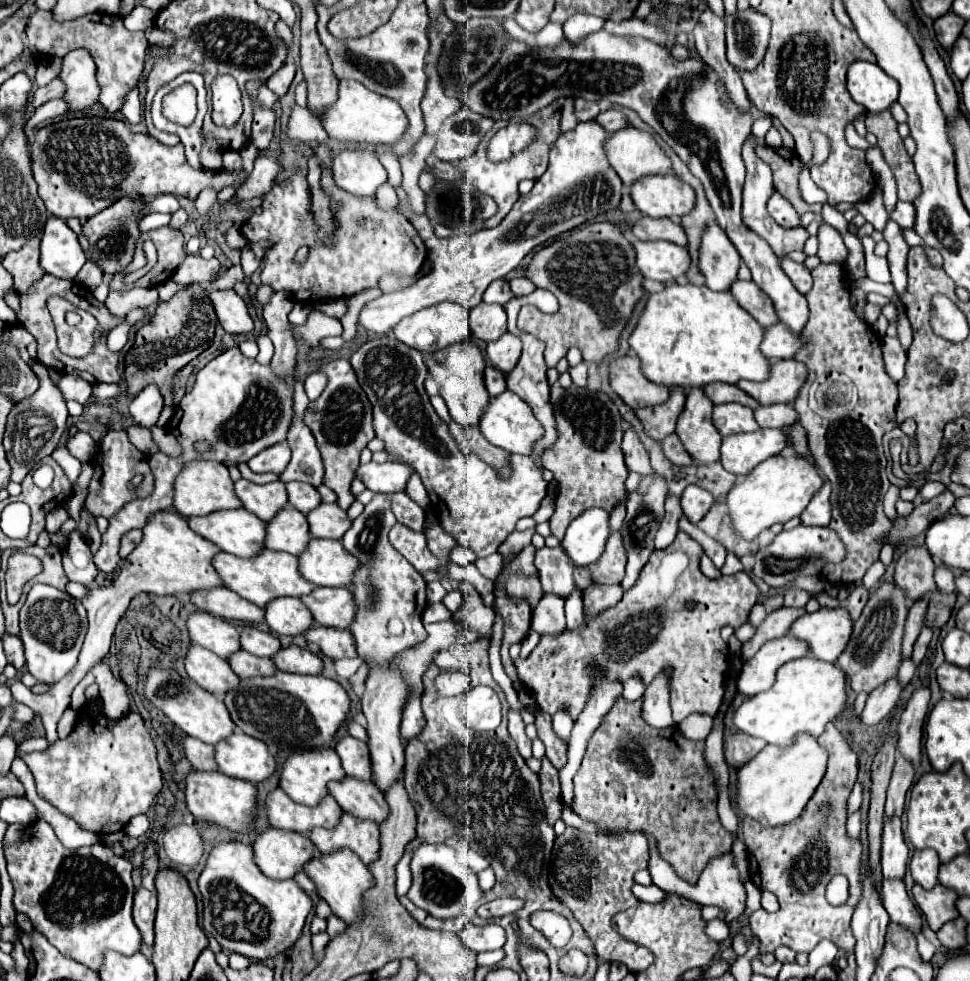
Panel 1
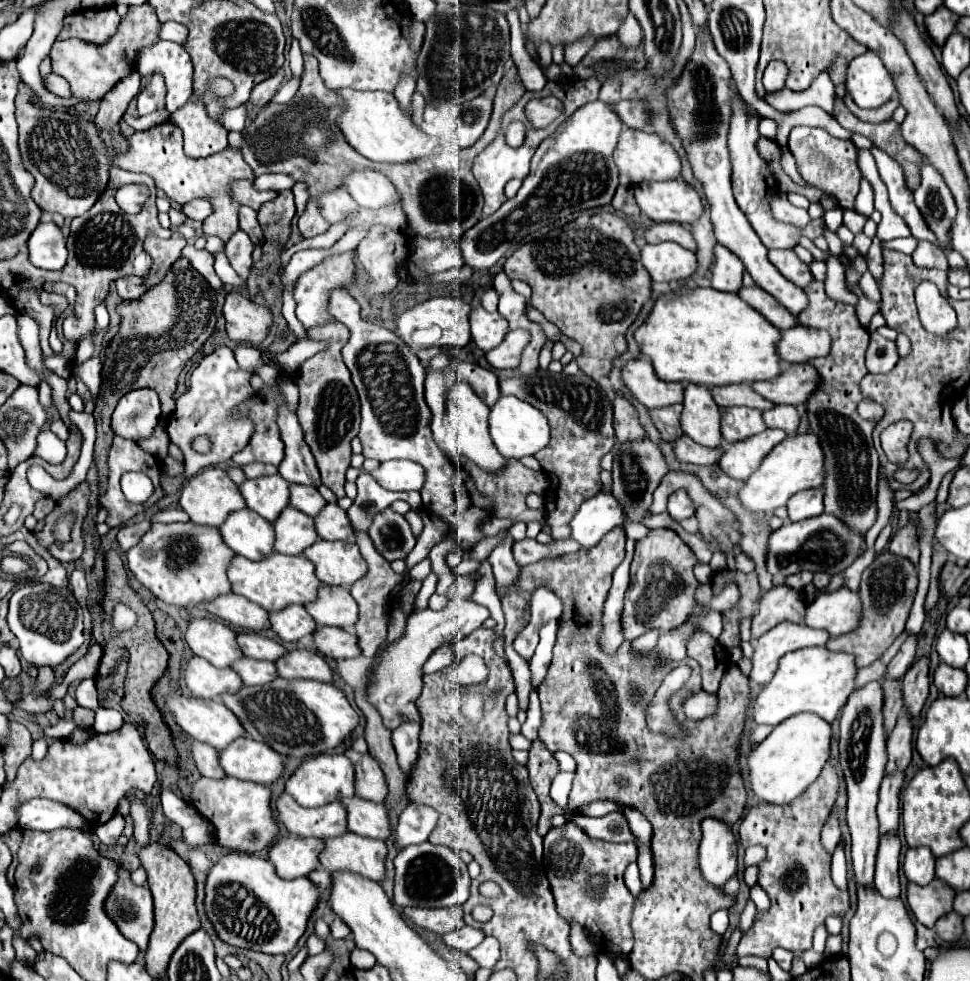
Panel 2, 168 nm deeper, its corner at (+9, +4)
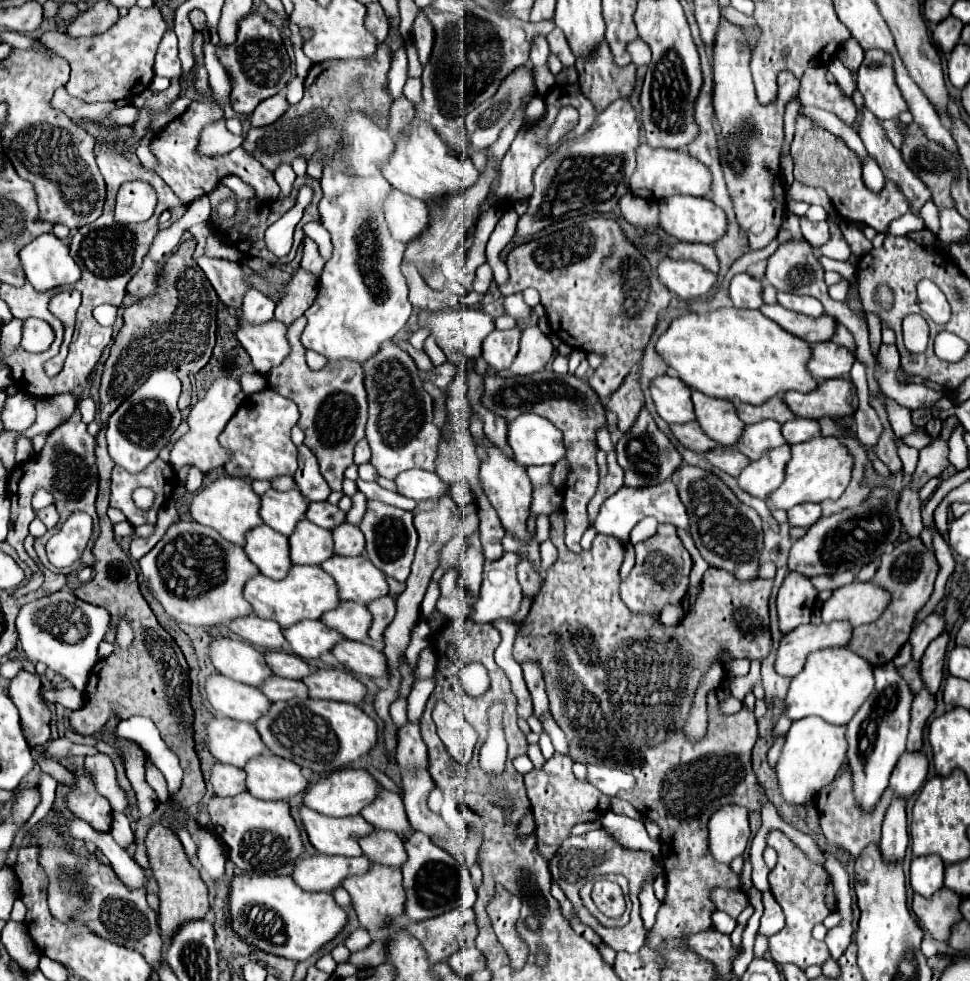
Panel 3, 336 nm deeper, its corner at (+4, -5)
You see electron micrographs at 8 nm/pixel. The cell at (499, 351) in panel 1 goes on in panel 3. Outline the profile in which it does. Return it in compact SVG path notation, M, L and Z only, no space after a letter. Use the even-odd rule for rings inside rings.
M528 326L526 330L522 330L520 350L514 362L510 364L508 372L510 374L532 374L532 372L544 370L552 352L554 352L554 346L548 340L548 336L542 334L538 326Z

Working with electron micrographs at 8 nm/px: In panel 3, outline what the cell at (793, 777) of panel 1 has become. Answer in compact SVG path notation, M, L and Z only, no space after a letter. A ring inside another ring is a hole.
M814 716L792 722L792 728L788 730L782 746L782 754L776 762L778 790L784 802L804 804L812 800L824 786L828 786L836 778L848 750L844 732L846 726L834 726Z

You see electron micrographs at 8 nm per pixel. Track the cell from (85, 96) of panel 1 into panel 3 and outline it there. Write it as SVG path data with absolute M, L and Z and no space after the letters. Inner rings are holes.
M134 6L102 36L70 38L64 32L46 32L40 42L70 64L72 72L66 84L70 96L84 102L114 102L120 98L134 98L148 88L154 76L156 48L166 30L168 28L156 6L146 10Z

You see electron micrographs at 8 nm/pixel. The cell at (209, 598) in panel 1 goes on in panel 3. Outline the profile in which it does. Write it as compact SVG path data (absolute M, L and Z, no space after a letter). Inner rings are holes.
M256 614L236 618L234 622L230 622L228 628L234 634L238 634L242 640L246 640L246 642L250 642L254 646L266 648L266 650L280 650L284 646L284 642L286 642L278 622L258 618Z

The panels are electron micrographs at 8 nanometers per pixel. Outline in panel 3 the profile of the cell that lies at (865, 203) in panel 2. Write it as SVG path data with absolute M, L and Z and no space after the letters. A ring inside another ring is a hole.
M868 158L864 164L864 184L868 186L868 190L874 190L874 192L882 190L882 186L886 184L882 170L878 168L878 164L872 158Z

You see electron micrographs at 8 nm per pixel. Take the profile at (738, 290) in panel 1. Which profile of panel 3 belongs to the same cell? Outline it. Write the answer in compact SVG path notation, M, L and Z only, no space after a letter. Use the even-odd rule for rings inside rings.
M764 304L760 312L770 320L774 320L778 326L782 326L786 332L802 338L808 344L826 342L834 334L836 320L828 314L822 314L820 318L810 318L810 316L802 316L792 310L786 310L780 304Z

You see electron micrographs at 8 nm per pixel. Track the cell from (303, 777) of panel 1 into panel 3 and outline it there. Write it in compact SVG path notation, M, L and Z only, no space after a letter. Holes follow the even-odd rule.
M342 768L314 782L304 794L304 804L324 816L354 816L354 814L360 814L360 810L376 798L378 790L380 790L380 784L366 770Z

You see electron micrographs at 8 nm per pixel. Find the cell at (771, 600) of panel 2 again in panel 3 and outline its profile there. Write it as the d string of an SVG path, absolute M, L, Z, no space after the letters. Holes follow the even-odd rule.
M790 572L784 578L776 598L778 630L782 634L788 634L800 624L810 624L810 614L812 614L816 594L818 590L810 584L806 576Z

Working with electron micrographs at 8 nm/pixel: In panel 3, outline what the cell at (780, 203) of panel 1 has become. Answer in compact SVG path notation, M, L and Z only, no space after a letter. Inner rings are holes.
M800 216L800 230L806 242L810 242L812 246L822 246L830 238L828 222L810 222L806 216Z

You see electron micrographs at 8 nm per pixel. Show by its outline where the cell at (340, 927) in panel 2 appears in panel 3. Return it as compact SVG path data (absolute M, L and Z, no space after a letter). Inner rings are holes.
M358 928L358 930L354 930L354 932L344 940L344 946L346 946L350 952L356 952L356 950L366 948L370 942L372 942L370 934L368 934L364 928Z

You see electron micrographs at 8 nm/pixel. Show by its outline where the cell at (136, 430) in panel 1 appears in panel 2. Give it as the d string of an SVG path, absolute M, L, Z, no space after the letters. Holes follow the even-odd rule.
M159 425L153 433L153 437L145 439L145 441L139 441L139 445L143 449L149 449L149 453L153 453L155 457L159 459L165 459L167 457L167 445L169 445L169 437L167 437L167 431L163 425Z

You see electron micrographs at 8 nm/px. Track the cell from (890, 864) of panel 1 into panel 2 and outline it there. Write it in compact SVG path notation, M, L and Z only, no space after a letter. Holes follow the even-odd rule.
M889 773L883 777L879 789L879 833L891 833L899 827L899 793L905 781L905 773Z

